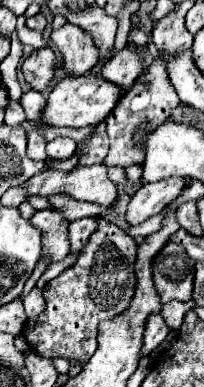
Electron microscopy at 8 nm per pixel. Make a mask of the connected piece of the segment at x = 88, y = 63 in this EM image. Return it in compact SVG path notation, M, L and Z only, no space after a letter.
M66 24L54 30L50 38L64 58L64 68L72 76L82 76L90 72L98 62L98 46L86 30Z

